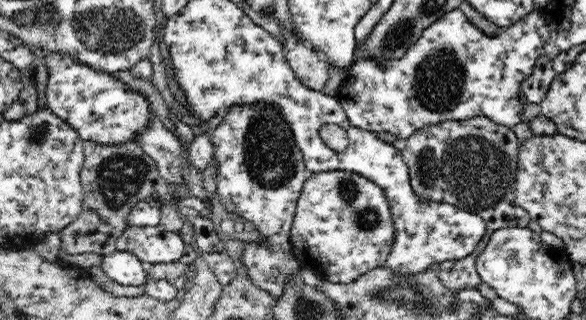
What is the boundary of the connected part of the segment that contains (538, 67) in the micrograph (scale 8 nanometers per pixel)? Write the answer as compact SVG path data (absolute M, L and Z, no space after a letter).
M544 55L537 58L532 72L521 82L521 91L526 101L540 104L546 98L545 94L555 74L551 59Z

